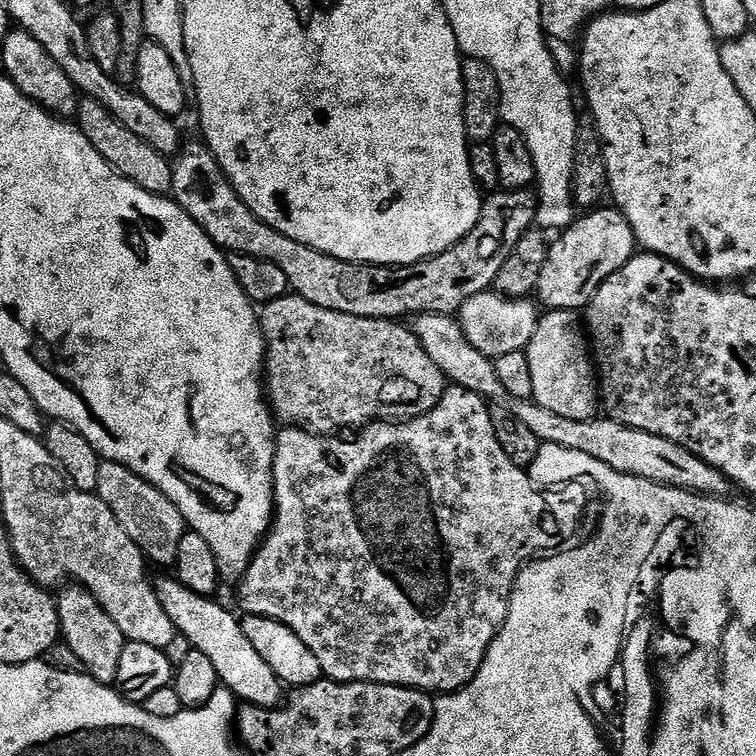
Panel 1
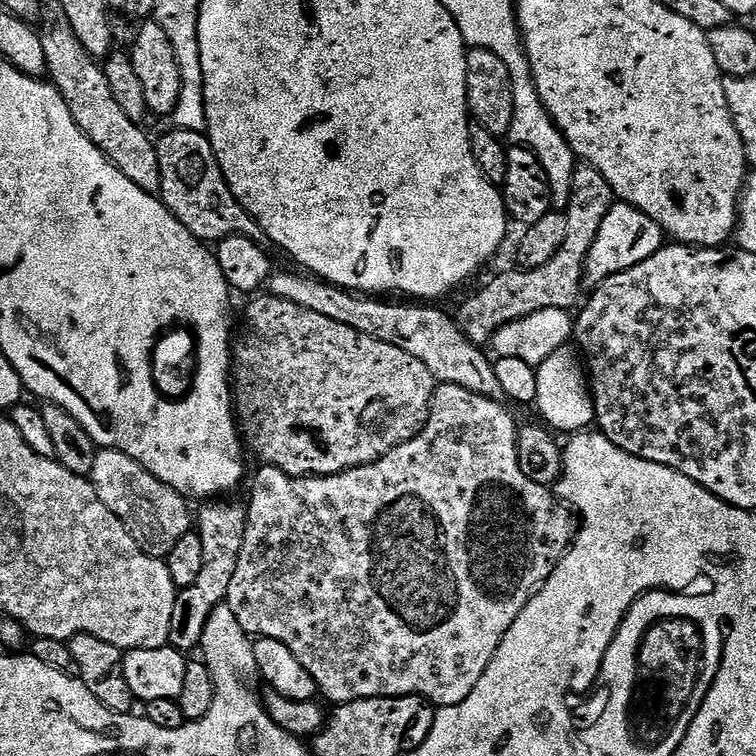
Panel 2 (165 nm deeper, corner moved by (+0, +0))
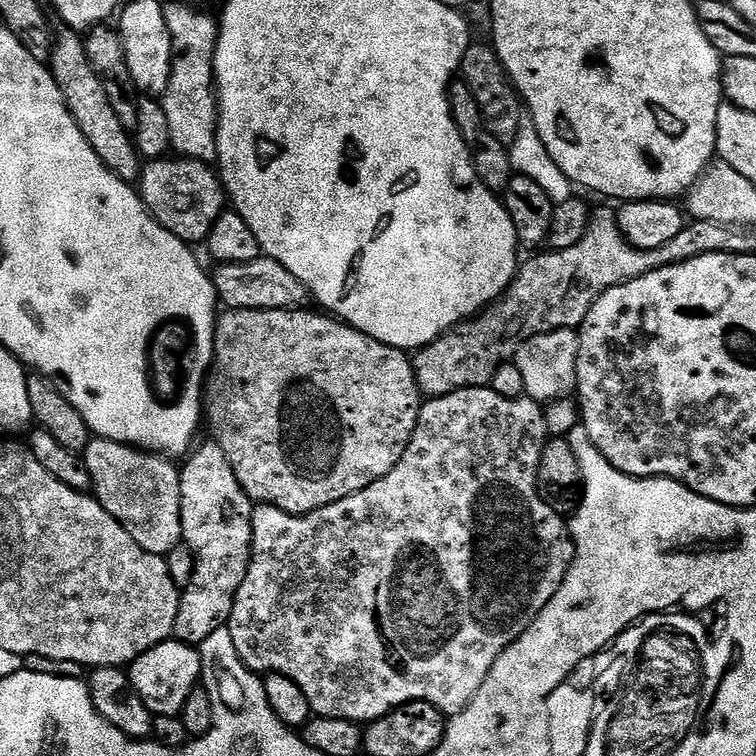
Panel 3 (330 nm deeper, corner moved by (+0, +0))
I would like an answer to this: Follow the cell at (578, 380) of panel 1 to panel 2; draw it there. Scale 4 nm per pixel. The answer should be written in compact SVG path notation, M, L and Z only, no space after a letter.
M568 346L559 348L557 352L550 354L550 358L546 358L546 362L542 362L535 369L536 399L534 404L535 407L540 407L540 412L544 415L542 417L543 423L549 429L555 430L557 433L568 432L567 434L575 434L593 427L596 419L596 402L592 398L590 380L586 375L585 365L582 363L581 357L575 351L572 353L570 349L571 347Z

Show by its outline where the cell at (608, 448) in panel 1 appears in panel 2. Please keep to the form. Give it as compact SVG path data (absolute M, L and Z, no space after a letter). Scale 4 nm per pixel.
M273 271L266 285L267 291L286 302L294 302L296 306L306 306L306 310L314 310L314 314L334 318L334 322L342 322L342 326L350 326L370 338L378 338L378 342L390 342L390 346L406 350L406 354L418 358L418 362L422 362L422 366L426 366L426 370L430 370L432 377L440 384L462 386L491 400L505 399L505 381L500 381L495 366L484 357L485 349L470 342L470 338L460 329L455 319L451 315L447 316L442 309L436 308L440 306L429 306L424 302L387 304L384 301L387 299L377 298L372 294L350 292L347 288L340 288L320 279L319 276L295 271Z

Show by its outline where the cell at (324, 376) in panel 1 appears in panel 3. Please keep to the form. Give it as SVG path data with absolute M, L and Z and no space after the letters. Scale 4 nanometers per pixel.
M297 306L278 310L233 308L221 311L216 322L216 351L212 354L212 371L208 374L206 385L206 424L207 427L208 424L212 427L211 439L219 444L226 454L240 484L253 501L260 504L276 504L279 508L296 515L313 512L358 490L366 490L366 486L390 474L390 470L398 466L402 454L412 441L416 423L420 420L422 403L416 370L407 351L378 342L365 332L359 332L357 328L351 328L343 320L333 318L323 311L303 312L304 310L303 307Z

